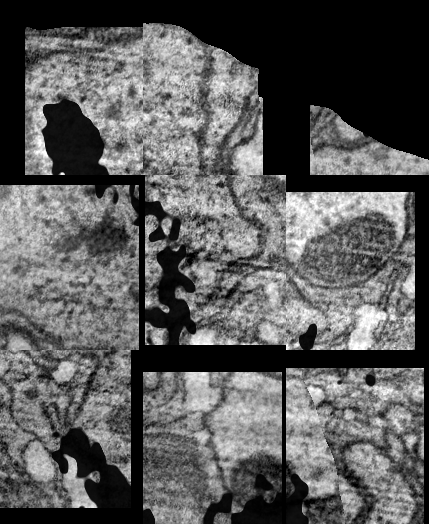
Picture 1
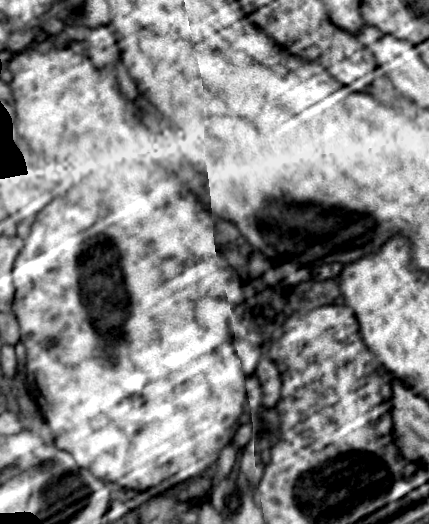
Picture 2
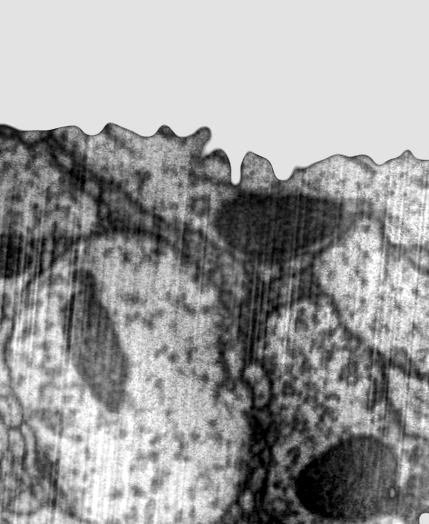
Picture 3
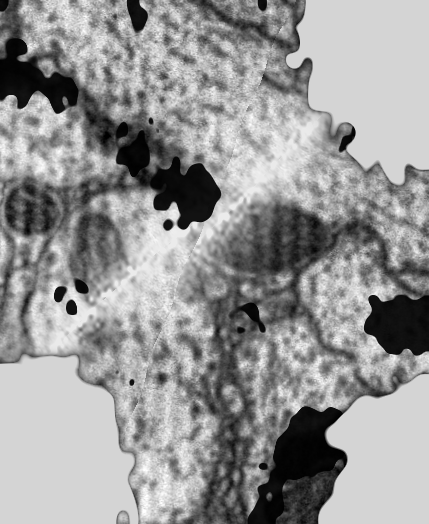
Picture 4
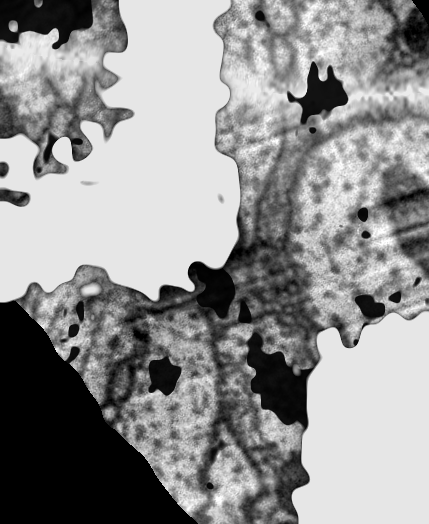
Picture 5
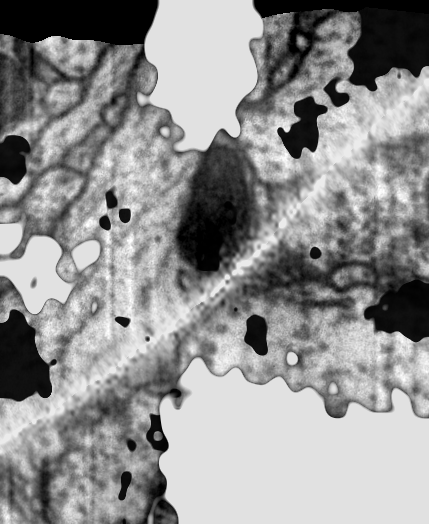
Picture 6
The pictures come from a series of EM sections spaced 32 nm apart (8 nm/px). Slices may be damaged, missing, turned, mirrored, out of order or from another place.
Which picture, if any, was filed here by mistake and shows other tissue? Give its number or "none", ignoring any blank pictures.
1

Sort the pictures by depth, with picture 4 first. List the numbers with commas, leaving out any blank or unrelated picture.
4, 6, 3, 2, 5

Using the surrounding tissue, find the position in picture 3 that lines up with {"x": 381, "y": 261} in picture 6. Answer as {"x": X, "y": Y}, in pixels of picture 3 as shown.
{"x": 277, "y": 408}

